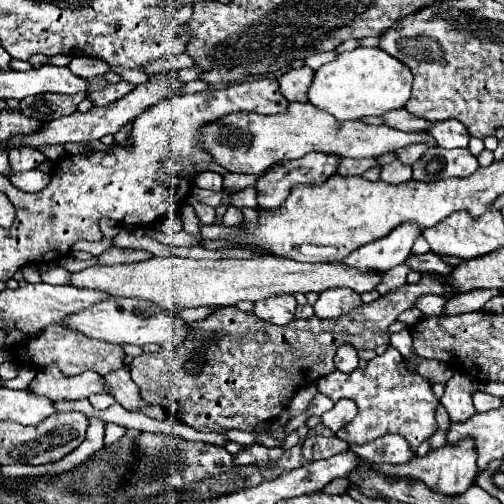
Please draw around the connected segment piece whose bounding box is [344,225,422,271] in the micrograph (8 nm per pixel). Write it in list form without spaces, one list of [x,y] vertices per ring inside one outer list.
[[[398,225],[388,237],[380,241],[372,241],[372,245],[364,245],[350,253],[344,263],[356,269],[370,269],[370,271],[388,271],[400,263],[404,263],[410,255],[410,249],[422,229],[418,225]]]

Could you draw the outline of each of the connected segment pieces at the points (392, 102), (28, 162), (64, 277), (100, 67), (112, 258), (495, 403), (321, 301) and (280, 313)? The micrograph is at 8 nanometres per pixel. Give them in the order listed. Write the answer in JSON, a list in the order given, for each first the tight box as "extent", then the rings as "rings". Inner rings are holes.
[{"extent":[308,47,412,121],"rings":[[[358,47],[340,53],[334,61],[322,65],[314,73],[314,83],[308,89],[308,99],[314,107],[334,115],[338,121],[360,119],[366,115],[384,115],[390,109],[400,109],[410,99],[412,91],[410,69],[378,47]]]},{"extent":[8,147,46,173],"rings":[[[16,147],[16,149],[10,149],[8,151],[8,157],[10,157],[10,167],[12,171],[18,171],[18,173],[24,173],[24,171],[32,171],[36,169],[40,163],[46,161],[46,157],[32,149],[32,147]]]},{"extent":[42,267,70,285],"rings":[[[54,267],[48,273],[42,273],[42,281],[52,283],[52,285],[62,285],[62,283],[70,283],[70,271],[66,271],[64,267]]]},{"extent":[68,57,110,79],"rings":[[[74,57],[68,67],[76,77],[82,77],[82,79],[102,77],[104,73],[110,71],[110,65],[106,61],[100,61],[98,57]]]},{"extent":[98,249,152,265],"rings":[[[106,249],[100,257],[98,263],[100,265],[114,265],[114,263],[136,263],[136,261],[144,261],[150,259],[152,255],[148,251],[138,251],[138,249]]]},{"extent":[472,391,502,411],"rings":[[[474,391],[472,393],[472,403],[476,407],[476,411],[490,411],[490,409],[498,409],[502,403],[498,397],[492,397],[488,393],[482,393],[482,391]]]},{"extent":[314,289,362,319],"rings":[[[326,289],[314,303],[314,313],[320,319],[330,319],[344,315],[358,305],[362,305],[360,295],[356,295],[356,291],[352,289]]]},{"extent":[254,293,296,325],"rings":[[[288,293],[254,303],[254,315],[264,321],[270,321],[274,325],[290,323],[294,317],[294,309],[296,309],[296,299]]]}]

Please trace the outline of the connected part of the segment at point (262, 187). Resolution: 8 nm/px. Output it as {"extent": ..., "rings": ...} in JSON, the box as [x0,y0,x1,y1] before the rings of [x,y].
{"extent":[256,153,340,207],"rings":[[[308,153],[308,157],[272,165],[256,183],[258,205],[278,207],[298,183],[322,183],[336,173],[340,157],[326,153]]]}

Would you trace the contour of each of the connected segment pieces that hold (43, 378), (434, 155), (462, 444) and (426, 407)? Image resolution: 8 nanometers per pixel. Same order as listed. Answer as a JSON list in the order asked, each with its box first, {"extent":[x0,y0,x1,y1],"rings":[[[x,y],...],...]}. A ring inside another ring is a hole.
[{"extent":[30,365,108,401],"rings":[[[50,365],[36,373],[34,381],[30,383],[30,391],[38,395],[46,395],[54,401],[60,399],[88,399],[94,393],[108,393],[106,381],[102,375],[84,371],[80,375],[66,377],[56,365]]]},{"extent":[412,147,478,181],"rings":[[[430,147],[412,165],[412,179],[416,181],[440,181],[446,177],[468,177],[478,169],[476,157],[468,149],[440,149]]]},{"extent":[365,437,478,495],"rings":[[[472,437],[464,439],[464,441],[456,441],[456,445],[450,445],[446,443],[444,447],[438,447],[438,449],[430,449],[428,455],[424,457],[416,457],[412,459],[408,465],[390,465],[390,464],[375,464],[369,461],[365,461],[370,464],[372,469],[380,471],[380,473],[386,473],[386,475],[396,476],[409,476],[416,477],[416,479],[422,479],[426,485],[432,485],[432,489],[444,493],[444,495],[456,495],[456,493],[464,493],[478,469],[476,469],[476,445],[472,445]]]},{"extent":[318,347,440,449],"rings":[[[390,347],[384,355],[378,355],[376,359],[368,361],[364,369],[358,367],[354,373],[334,371],[328,377],[322,377],[318,381],[318,391],[332,401],[348,397],[358,405],[358,419],[340,429],[336,435],[360,437],[360,445],[362,437],[378,437],[378,429],[384,429],[384,433],[398,433],[406,437],[412,449],[416,449],[438,429],[436,409],[440,405],[440,399],[434,395],[432,383],[426,377],[410,371],[406,361],[394,347]]]}]

